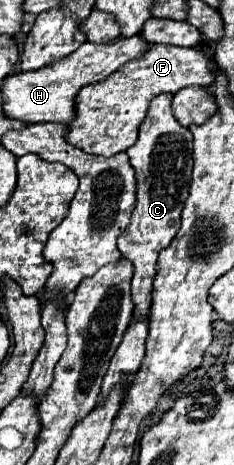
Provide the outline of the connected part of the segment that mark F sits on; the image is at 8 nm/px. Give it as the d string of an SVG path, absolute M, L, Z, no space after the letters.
M151 45L141 59L125 63L105 81L87 85L83 87L83 91L79 91L75 99L77 117L69 125L67 141L83 149L85 153L103 157L127 151L137 141L139 125L147 117L147 107L153 97L161 93L175 95L177 91L191 85L209 87L209 83L213 83L215 77L217 69L213 67L213 57L209 57L201 49Z

